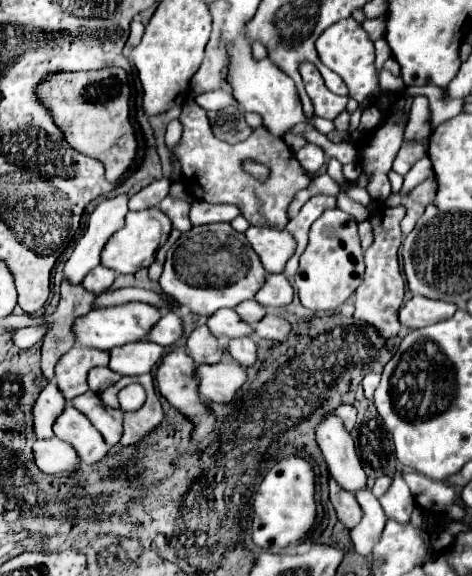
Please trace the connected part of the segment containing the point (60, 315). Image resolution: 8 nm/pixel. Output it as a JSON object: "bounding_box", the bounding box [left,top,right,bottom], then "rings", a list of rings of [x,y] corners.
{"bounding_box":[16,281,94,379],"rings":[[[62,281],[62,295],[60,295],[60,303],[54,315],[40,317],[40,319],[32,319],[28,315],[24,315],[22,319],[16,317],[18,327],[30,325],[30,323],[52,325],[42,345],[42,373],[46,379],[54,377],[54,367],[58,359],[76,343],[76,335],[72,329],[74,321],[78,319],[78,315],[84,315],[88,309],[92,309],[92,299],[94,295],[88,289],[84,291],[82,285],[70,285],[70,281]]]}

